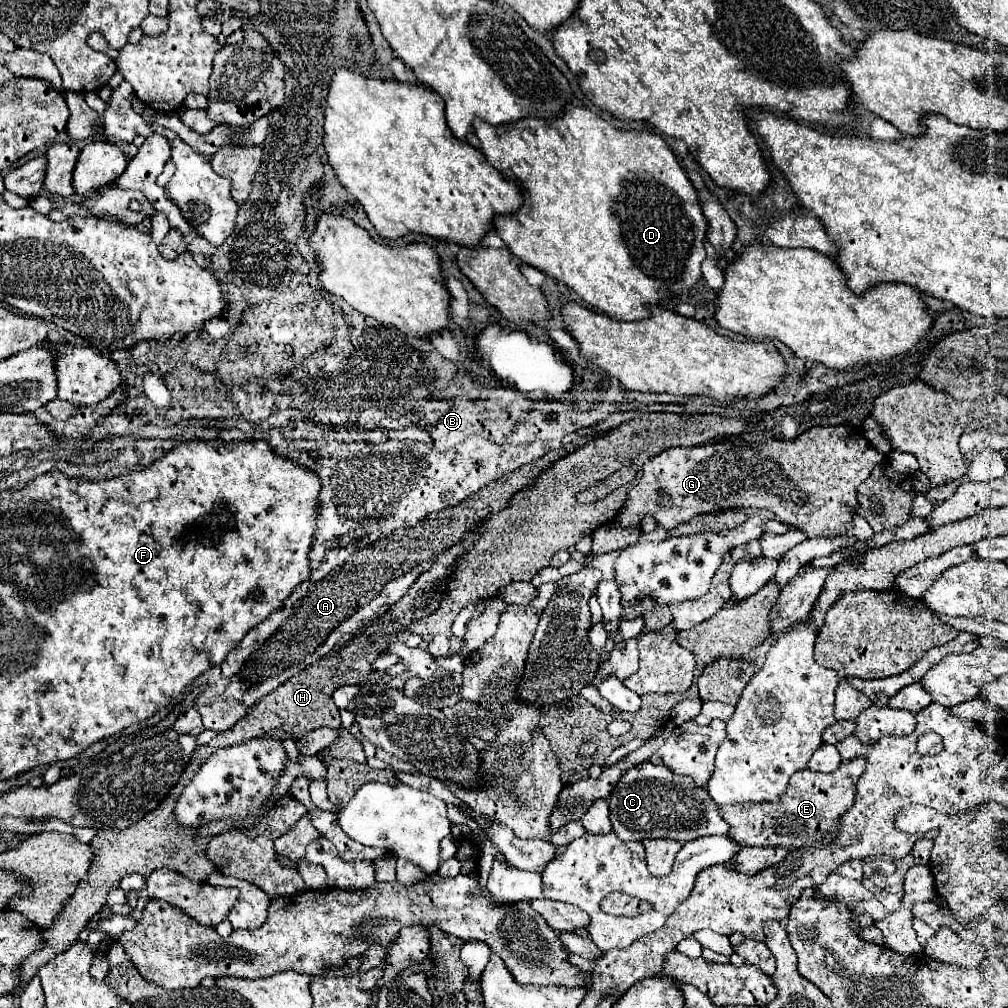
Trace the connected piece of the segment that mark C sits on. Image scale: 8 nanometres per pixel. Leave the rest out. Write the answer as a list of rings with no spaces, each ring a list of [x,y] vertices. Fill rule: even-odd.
[[[650,762],[636,764],[622,774],[612,788],[608,806],[612,830],[624,842],[646,838],[672,838],[686,842],[700,836],[728,834],[728,824],[722,820],[718,804],[714,804],[706,788],[696,788],[690,778],[676,776],[666,766],[654,766]]]

